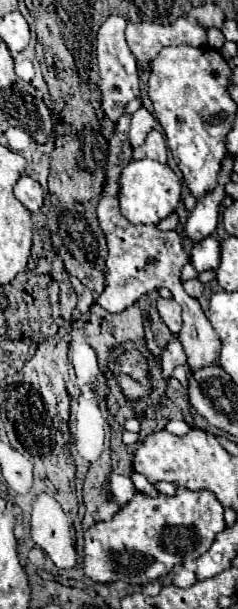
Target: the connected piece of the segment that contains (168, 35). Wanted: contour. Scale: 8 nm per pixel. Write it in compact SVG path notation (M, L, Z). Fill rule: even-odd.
M185 16L177 18L171 24L153 24L153 22L139 22L127 24L125 30L127 46L133 52L137 66L147 72L151 70L153 58L161 52L161 48L171 44L189 44L195 48L207 46L207 32L203 26L191 24Z

